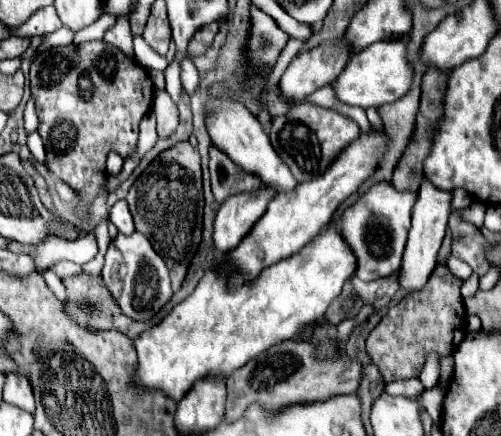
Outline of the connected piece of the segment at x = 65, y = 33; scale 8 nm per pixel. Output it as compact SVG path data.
M62 26L57 31L46 36L43 43L38 47L37 54L50 48L69 46L72 43L74 35L68 27Z

